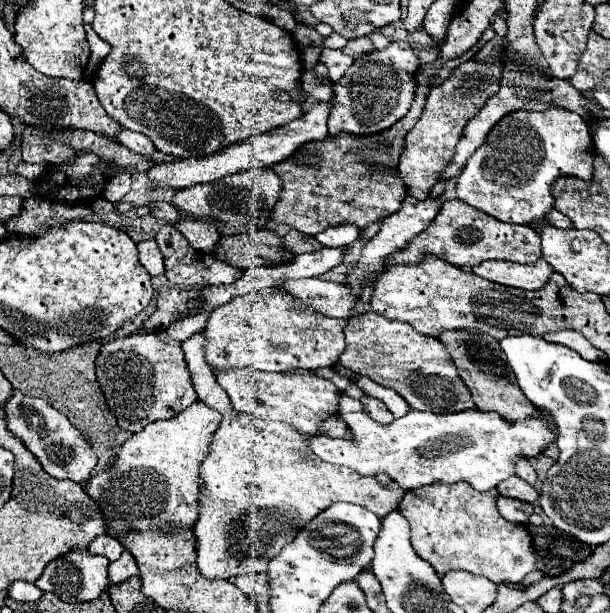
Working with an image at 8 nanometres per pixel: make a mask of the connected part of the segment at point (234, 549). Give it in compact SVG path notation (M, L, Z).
M197 333L189 337L187 341L183 341L185 359L189 363L191 379L193 379L199 399L207 403L209 407L221 411L223 415L223 421L209 449L209 457L201 465L201 479L205 485L203 489L205 495L201 495L199 521L193 527L193 533L197 539L195 543L197 569L203 577L233 579L237 575L253 575L253 573L267 571L269 559L277 555L289 541L293 541L293 535L297 535L301 527L305 527L305 523L309 523L315 515L319 515L321 511L325 511L337 501L349 501L349 503L363 505L371 509L379 519L383 519L389 511L395 511L399 507L403 495L407 493L407 489L403 489L401 485L393 481L385 485L385 483L379 483L375 477L363 477L353 469L345 469L341 465L333 465L333 463L325 463L317 459L317 455L309 451L309 443L307 443L309 437L301 433L297 435L297 431L287 423L263 421L255 415L237 413L231 407L231 401L227 393L223 391L223 387L215 381L207 383L207 371L211 367L207 367L203 359L203 337L201 335L203 333Z

